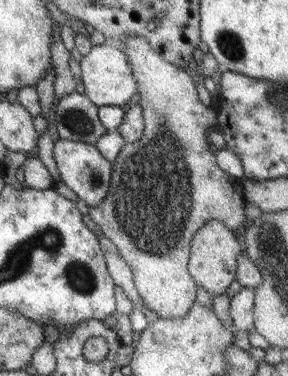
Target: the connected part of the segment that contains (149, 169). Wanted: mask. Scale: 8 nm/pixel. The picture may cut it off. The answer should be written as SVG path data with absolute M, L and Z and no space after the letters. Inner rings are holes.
M129 33L122 50L128 56L138 84L143 109L143 136L120 150L112 165L111 185L102 204L90 208L89 215L103 235L118 248L132 270L134 285L144 306L157 318L186 317L196 303L197 289L188 264L191 241L208 221L220 221L227 229L237 230L248 220L244 214L245 195L240 179L224 173L210 151L209 131L217 125L217 112L198 98L196 79L188 69L172 65L156 53L143 37Z

